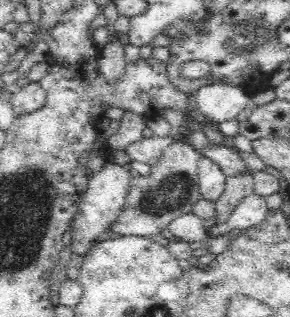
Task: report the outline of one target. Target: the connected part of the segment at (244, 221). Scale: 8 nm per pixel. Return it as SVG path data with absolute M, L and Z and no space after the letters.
M256 193L250 194L236 206L230 220L226 220L224 224L214 224L209 228L207 238L216 234L223 235L233 228L244 230L256 227L260 222L264 222L268 213L264 198L260 198Z

